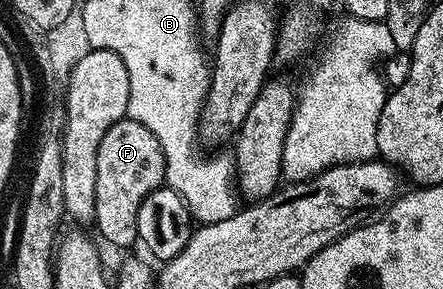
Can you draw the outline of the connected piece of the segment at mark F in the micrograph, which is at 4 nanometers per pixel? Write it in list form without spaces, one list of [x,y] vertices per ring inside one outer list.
[[[124,119],[113,123],[113,127],[109,127],[109,131],[105,131],[105,139],[101,139],[101,147],[97,147],[97,207],[95,208],[94,228],[99,228],[99,233],[111,245],[116,245],[119,249],[127,249],[131,244],[139,241],[138,235],[138,208],[145,202],[146,197],[162,186],[165,181],[165,155],[161,151],[161,143],[157,143],[157,135],[153,135],[153,131],[149,131],[149,127],[145,127],[141,123]]]

